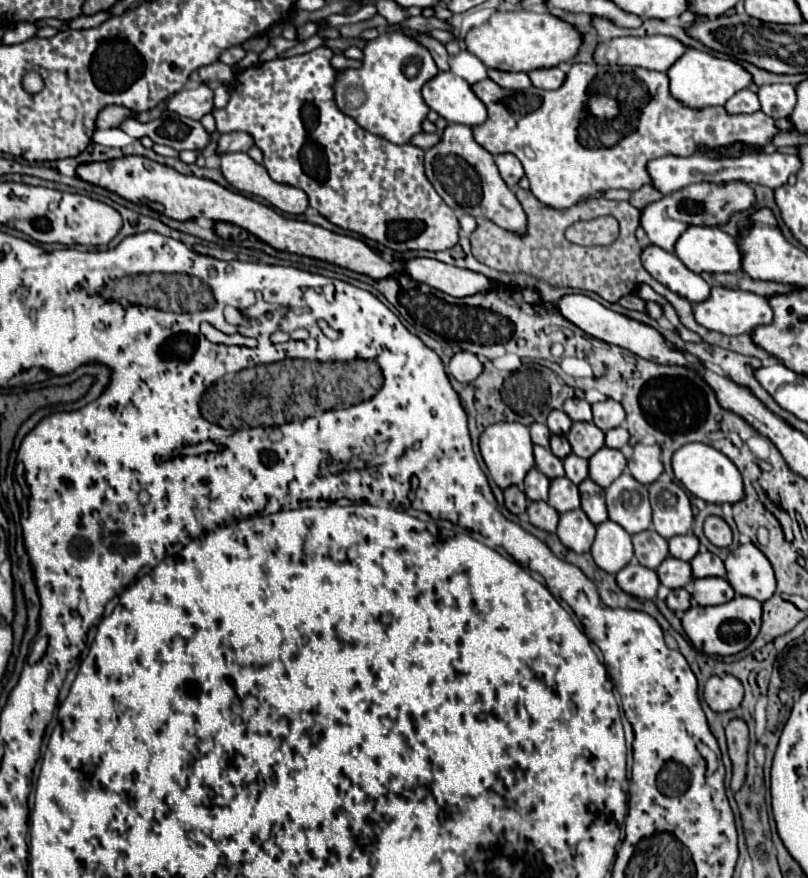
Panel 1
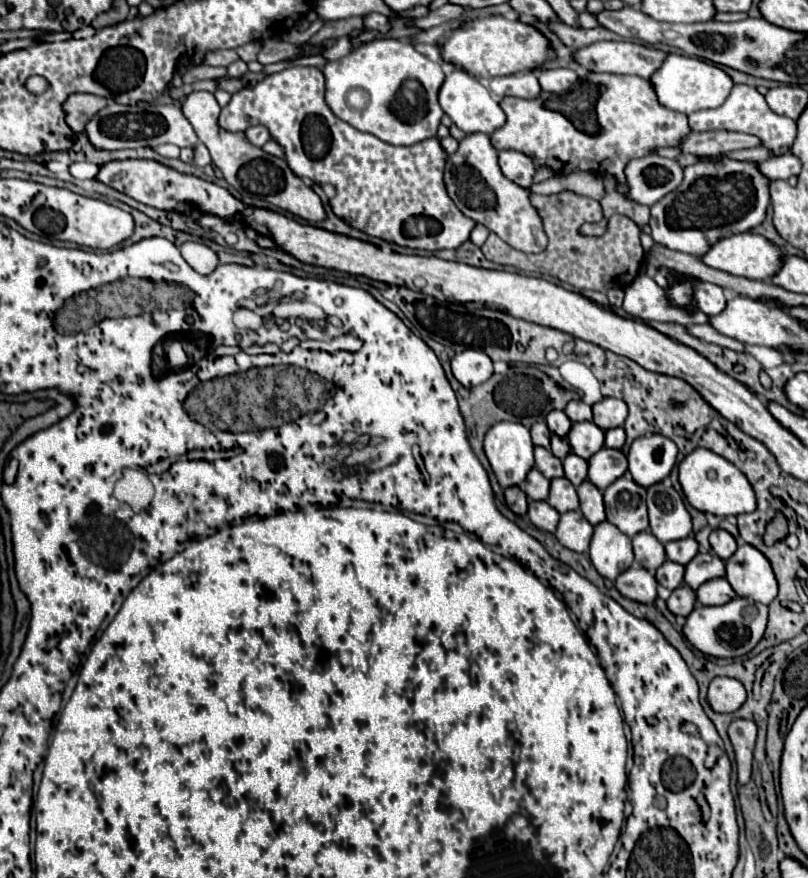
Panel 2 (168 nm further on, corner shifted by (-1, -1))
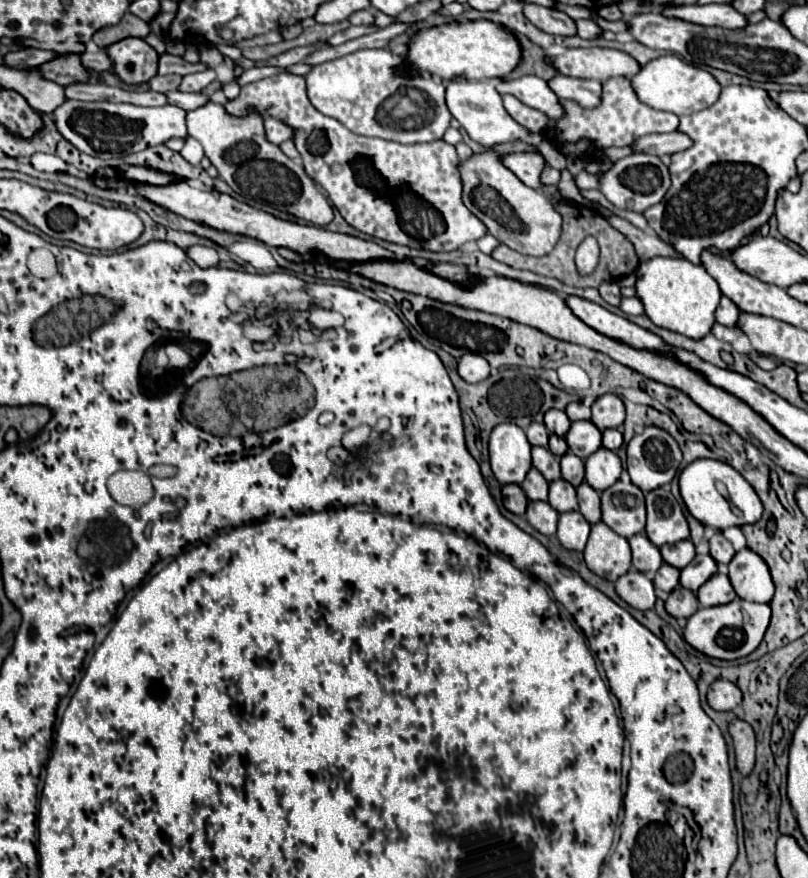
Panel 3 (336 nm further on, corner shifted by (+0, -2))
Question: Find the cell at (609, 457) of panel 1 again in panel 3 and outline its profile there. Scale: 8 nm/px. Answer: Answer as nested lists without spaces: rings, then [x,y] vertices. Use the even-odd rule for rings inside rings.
[[[599,449],[585,461],[585,479],[593,489],[605,491],[621,477],[621,459],[609,449]]]

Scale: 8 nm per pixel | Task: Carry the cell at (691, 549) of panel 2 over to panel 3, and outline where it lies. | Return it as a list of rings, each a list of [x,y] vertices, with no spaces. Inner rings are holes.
[[[683,539],[675,545],[663,545],[661,547],[661,555],[663,555],[663,561],[677,567],[677,569],[683,569],[687,567],[693,557],[695,557],[695,547],[691,543],[691,539]]]

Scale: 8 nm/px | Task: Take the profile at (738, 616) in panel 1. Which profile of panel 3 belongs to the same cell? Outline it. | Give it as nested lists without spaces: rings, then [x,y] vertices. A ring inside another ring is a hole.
[[[735,599],[727,605],[717,605],[717,607],[707,607],[707,609],[697,609],[685,625],[683,637],[685,641],[695,647],[697,651],[715,657],[715,659],[739,659],[739,657],[747,657],[749,653],[753,653],[765,631],[769,625],[769,617],[771,617],[771,609],[769,605],[761,605],[761,603],[749,603],[743,599]]]

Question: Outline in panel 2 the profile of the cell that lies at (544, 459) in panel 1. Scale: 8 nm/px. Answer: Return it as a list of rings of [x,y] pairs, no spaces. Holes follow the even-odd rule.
[[[536,446],[536,452],[534,452],[534,454],[536,454],[536,468],[538,468],[548,480],[558,478],[558,476],[564,476],[560,458],[556,458],[550,450]]]

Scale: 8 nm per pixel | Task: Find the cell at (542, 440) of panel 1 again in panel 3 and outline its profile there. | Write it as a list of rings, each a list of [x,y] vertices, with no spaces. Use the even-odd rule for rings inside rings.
[[[531,423],[527,427],[527,439],[531,445],[541,445],[541,447],[547,447],[547,427],[543,423]]]

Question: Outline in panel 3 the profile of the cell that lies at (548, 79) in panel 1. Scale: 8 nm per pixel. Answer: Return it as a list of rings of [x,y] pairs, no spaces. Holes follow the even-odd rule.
[[[559,73],[547,83],[559,99],[573,99],[583,107],[599,105],[599,95],[601,95],[601,83],[599,81],[577,79],[577,77],[567,77],[567,75]]]

